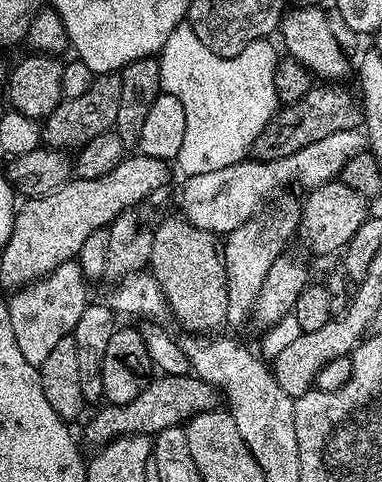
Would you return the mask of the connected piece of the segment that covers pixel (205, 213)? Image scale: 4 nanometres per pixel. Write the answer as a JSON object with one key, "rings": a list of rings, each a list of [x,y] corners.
{"rings":[[[359,128],[340,130],[285,158],[273,161],[245,159],[230,167],[221,167],[219,171],[193,172],[189,176],[192,178],[180,189],[179,212],[187,221],[194,223],[194,227],[227,235],[255,217],[266,203],[283,194],[287,185],[301,185],[304,191],[311,191],[327,181],[337,180],[342,167],[346,167],[354,155],[365,152],[365,149],[366,137]]]}

